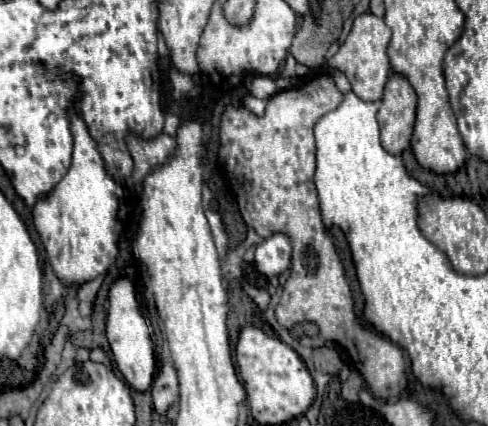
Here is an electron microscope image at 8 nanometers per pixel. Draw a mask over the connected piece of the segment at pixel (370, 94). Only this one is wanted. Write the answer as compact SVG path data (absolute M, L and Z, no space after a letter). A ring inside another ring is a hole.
M372 12L360 14L360 16L356 16L354 26L352 26L350 34L346 36L344 44L340 46L340 50L326 62L326 69L330 73L334 70L344 72L358 98L370 100L370 102L380 100L384 84L390 74L390 62L386 56L388 42L390 42L390 28L386 26L386 22L378 16L374 16Z

